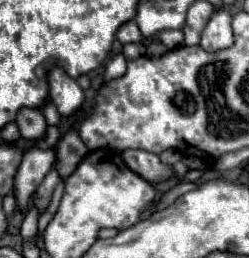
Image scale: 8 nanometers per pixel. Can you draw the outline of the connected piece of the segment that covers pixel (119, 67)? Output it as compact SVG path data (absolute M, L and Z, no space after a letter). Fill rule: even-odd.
M116 55L112 57L112 61L106 65L106 71L104 71L104 83L106 81L112 81L114 77L122 77L126 73L126 59L124 55Z

